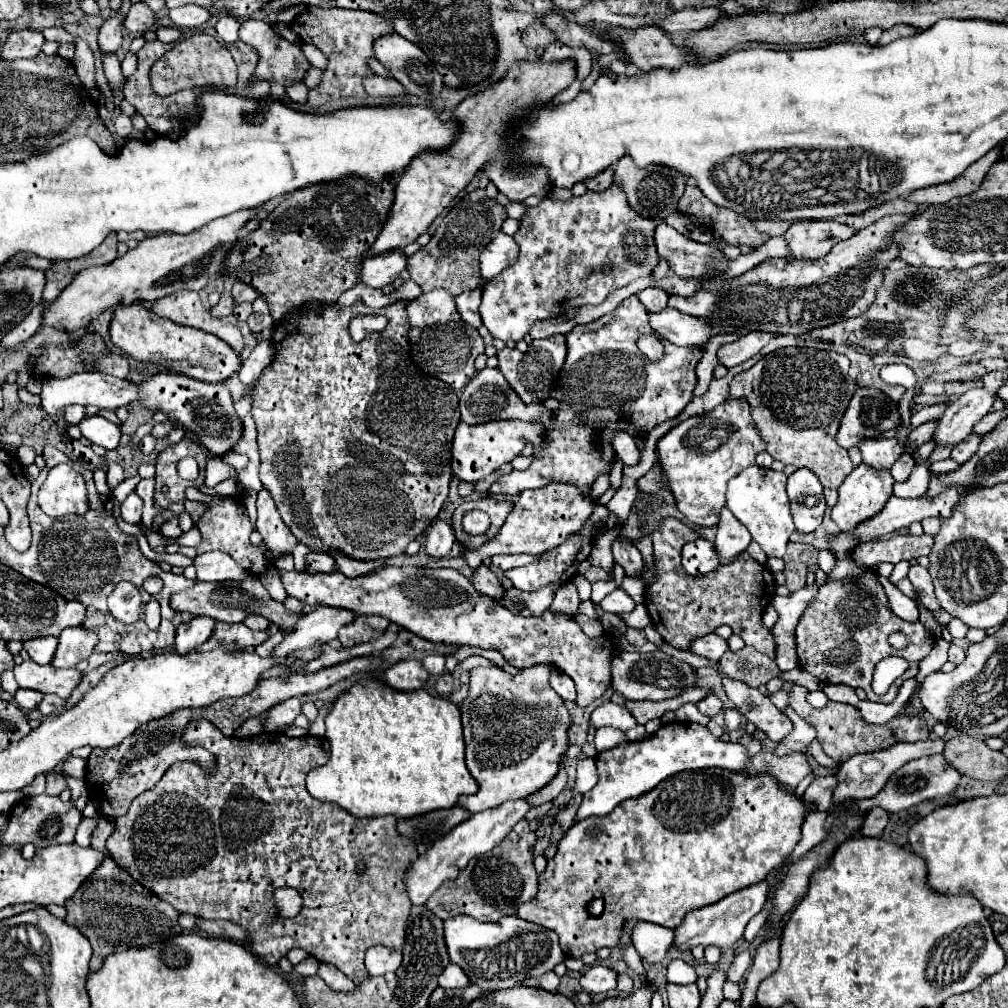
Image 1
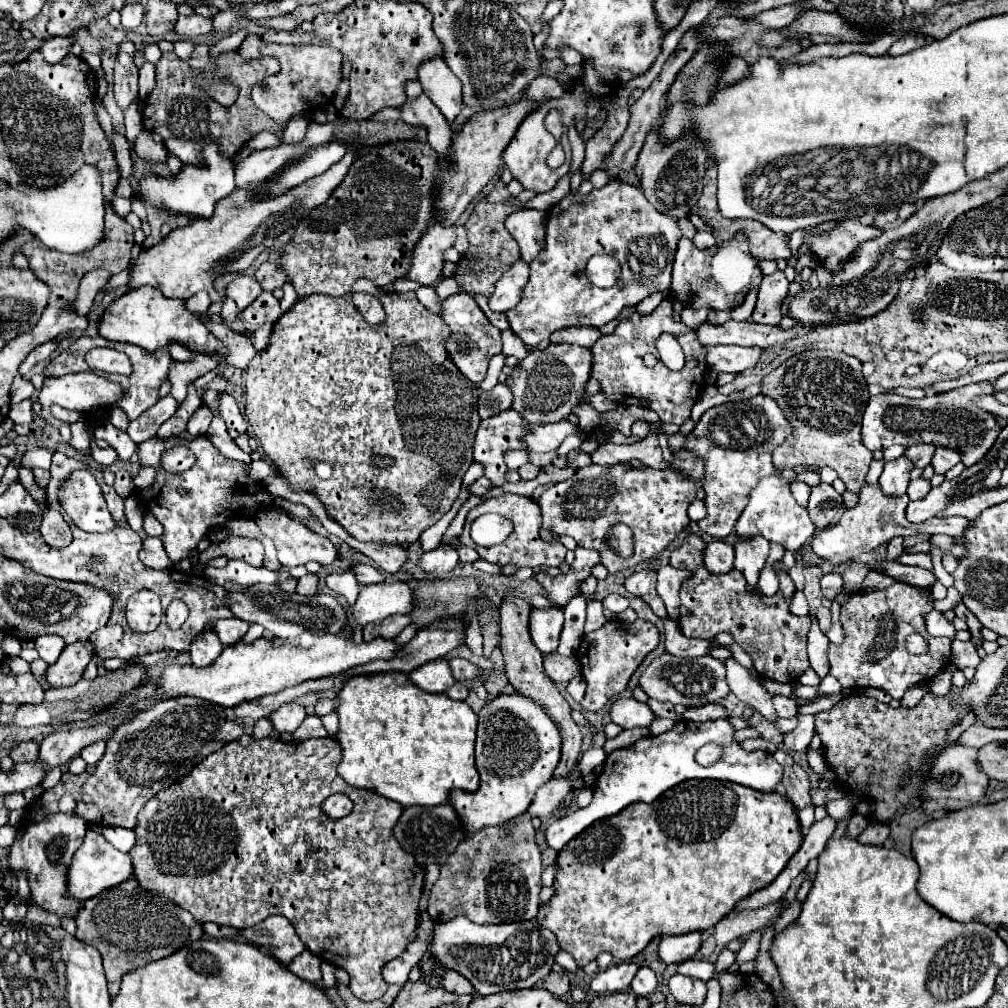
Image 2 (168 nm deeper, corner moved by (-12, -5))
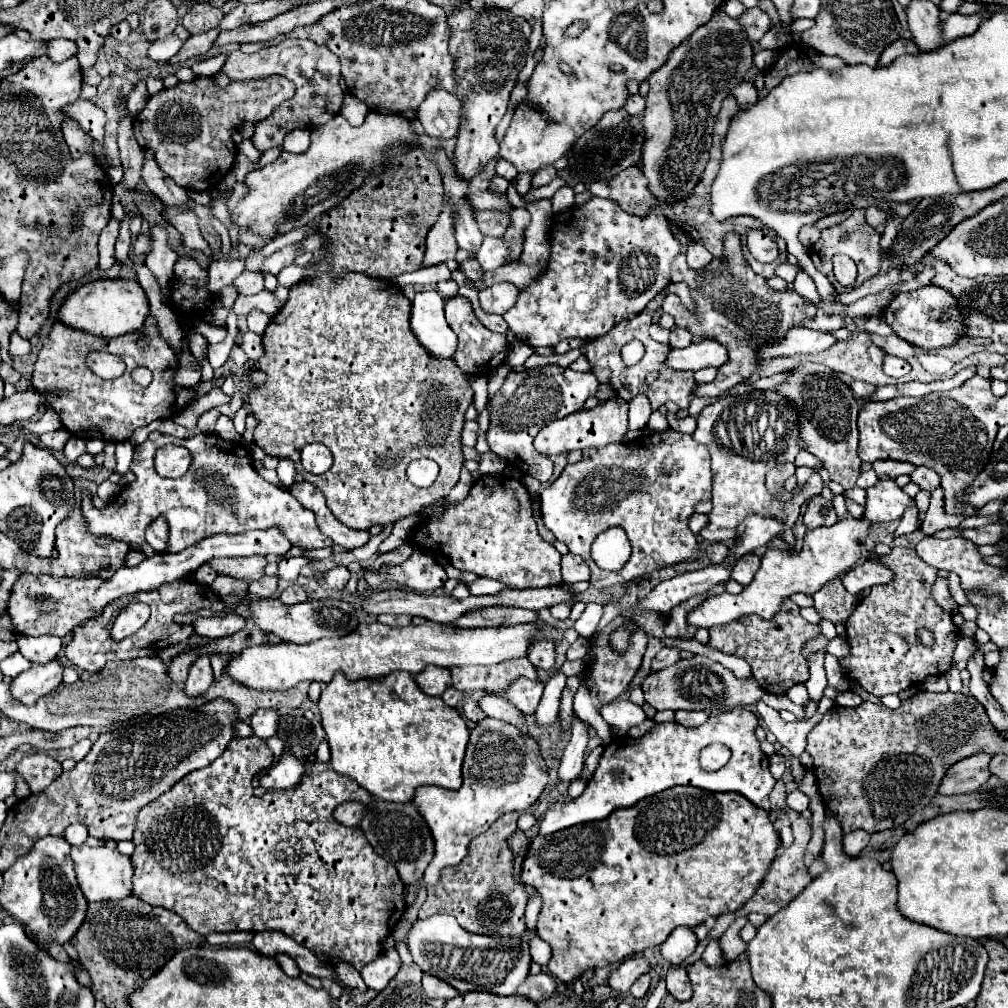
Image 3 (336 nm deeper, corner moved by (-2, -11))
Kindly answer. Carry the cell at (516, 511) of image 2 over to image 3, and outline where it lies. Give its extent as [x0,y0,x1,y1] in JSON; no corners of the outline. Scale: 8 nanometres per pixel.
[408,474,562,588]

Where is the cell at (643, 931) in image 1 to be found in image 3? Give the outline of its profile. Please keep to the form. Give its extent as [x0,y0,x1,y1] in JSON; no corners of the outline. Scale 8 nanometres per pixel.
[660,928,698,966]

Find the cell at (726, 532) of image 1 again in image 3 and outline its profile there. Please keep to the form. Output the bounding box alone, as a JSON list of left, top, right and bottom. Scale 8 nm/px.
[732,552,760,586]

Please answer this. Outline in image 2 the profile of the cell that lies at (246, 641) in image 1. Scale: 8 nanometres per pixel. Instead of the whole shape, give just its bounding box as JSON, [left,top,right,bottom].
[214,618,250,646]

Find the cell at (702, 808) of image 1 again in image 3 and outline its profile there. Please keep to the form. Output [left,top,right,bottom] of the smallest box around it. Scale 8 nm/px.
[520,786,780,982]

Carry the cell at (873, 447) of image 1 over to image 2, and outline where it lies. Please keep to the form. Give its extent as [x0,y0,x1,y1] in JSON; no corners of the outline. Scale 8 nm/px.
[880,456,912,496]

